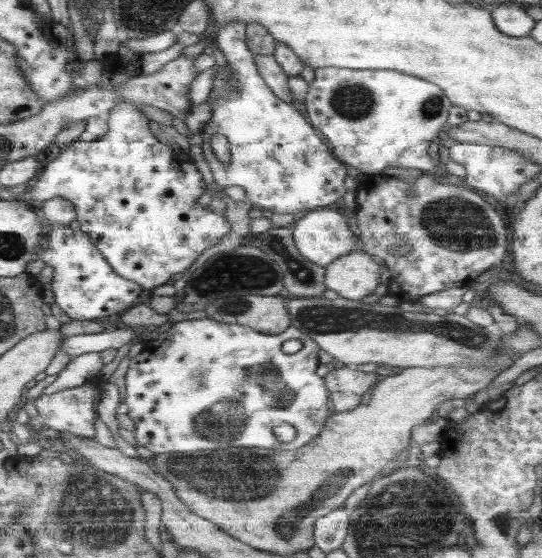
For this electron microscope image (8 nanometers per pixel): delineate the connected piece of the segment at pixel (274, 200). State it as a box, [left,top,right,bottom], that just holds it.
[201,19,348,217]

